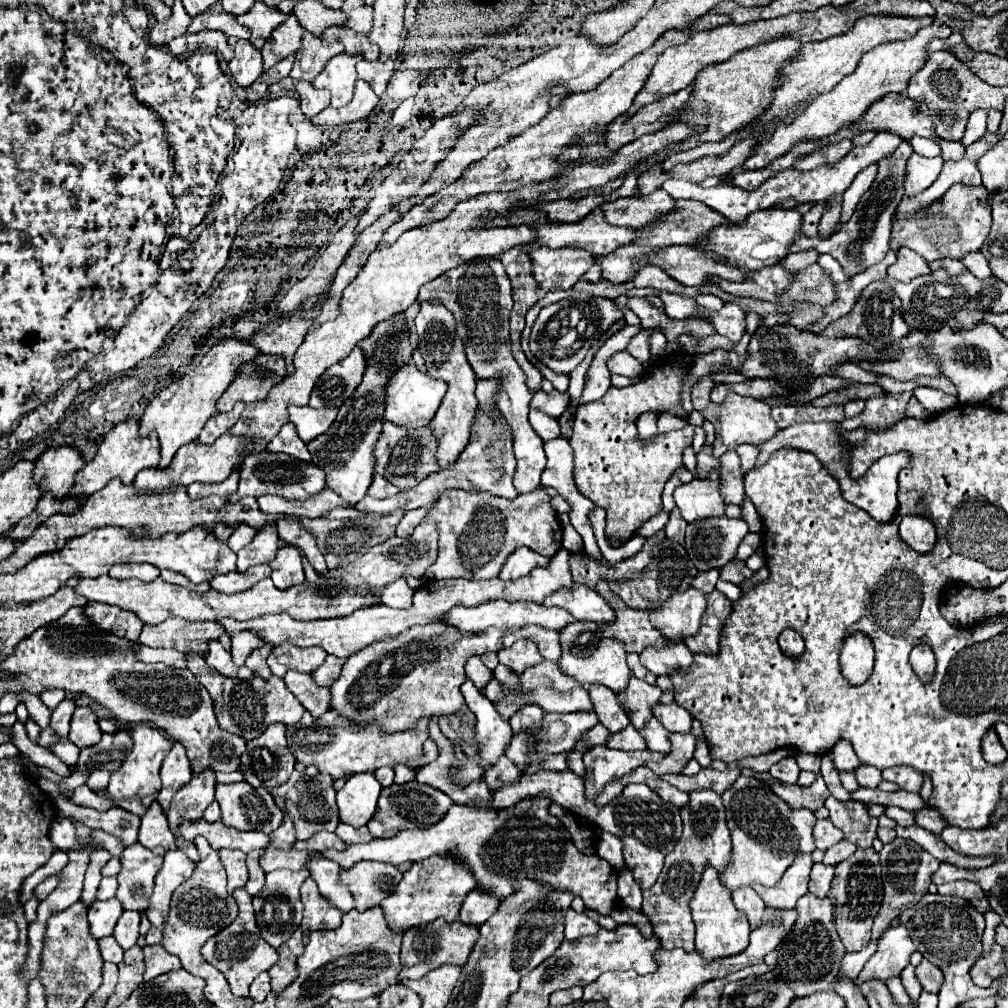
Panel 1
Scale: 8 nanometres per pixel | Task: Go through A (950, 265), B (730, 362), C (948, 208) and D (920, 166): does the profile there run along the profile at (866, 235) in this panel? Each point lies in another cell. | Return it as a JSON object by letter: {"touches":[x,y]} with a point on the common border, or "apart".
{"A":"apart","B":"apart","C":{"touches":[890,234]},"D":{"touches":[906,173]}}

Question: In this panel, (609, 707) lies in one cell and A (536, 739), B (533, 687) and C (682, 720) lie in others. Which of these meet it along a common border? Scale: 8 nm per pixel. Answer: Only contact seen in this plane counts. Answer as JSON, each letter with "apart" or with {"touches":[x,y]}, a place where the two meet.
{"A":{"touches":[596,715]},"B":{"touches":[590,698]},"C":"apart"}

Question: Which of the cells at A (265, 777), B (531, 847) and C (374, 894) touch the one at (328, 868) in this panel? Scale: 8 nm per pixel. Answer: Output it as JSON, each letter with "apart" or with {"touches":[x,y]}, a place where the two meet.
{"A":"apart","B":{"touches":[331,860]},"C":{"touches":[349,889]}}

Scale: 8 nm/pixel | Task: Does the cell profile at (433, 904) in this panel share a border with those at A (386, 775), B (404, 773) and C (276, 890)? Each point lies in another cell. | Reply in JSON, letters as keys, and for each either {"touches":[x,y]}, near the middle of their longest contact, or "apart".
{"A":"apart","B":"apart","C":"apart"}

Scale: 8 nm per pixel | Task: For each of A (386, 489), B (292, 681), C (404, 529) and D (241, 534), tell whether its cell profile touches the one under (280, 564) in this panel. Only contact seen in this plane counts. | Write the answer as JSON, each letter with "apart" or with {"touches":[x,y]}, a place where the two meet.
{"A":"apart","B":"apart","C":"apart","D":"apart"}

